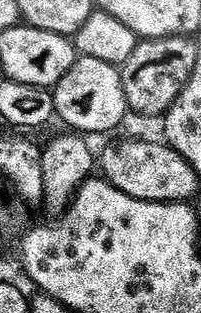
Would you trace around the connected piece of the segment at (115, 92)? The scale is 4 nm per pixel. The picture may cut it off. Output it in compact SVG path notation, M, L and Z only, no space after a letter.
M79 58L74 61L71 65L71 69L64 74L63 77L60 78L59 83L56 84L53 88L53 112L56 116L59 115L61 119L64 120L65 123L68 124L68 129L74 130L79 134L88 134L87 132L111 132L115 127L118 126L119 123L123 120L123 115L128 115L129 109L127 107L127 99L123 97L123 91L121 89L121 72L118 67L114 64L106 64L105 62L101 62L100 60L89 60L86 58Z

